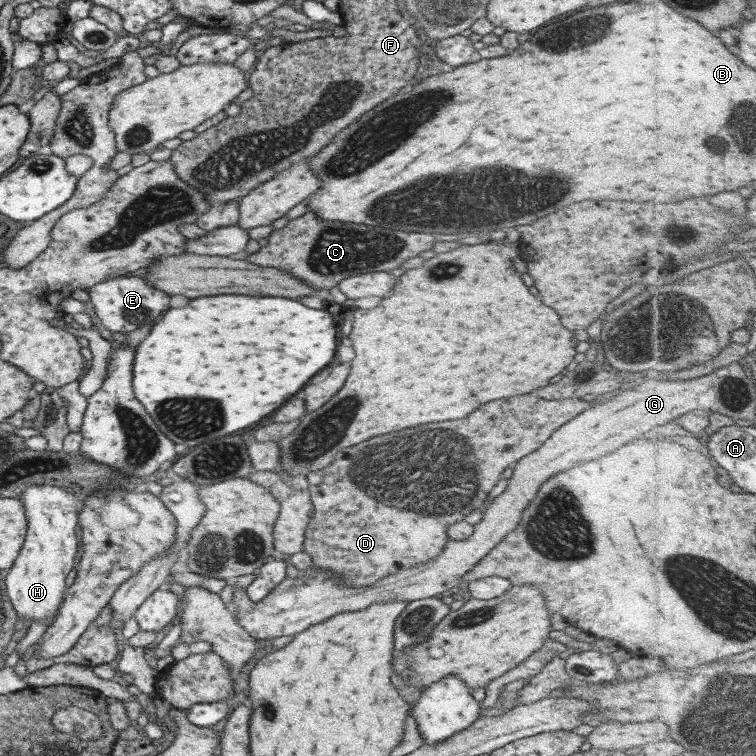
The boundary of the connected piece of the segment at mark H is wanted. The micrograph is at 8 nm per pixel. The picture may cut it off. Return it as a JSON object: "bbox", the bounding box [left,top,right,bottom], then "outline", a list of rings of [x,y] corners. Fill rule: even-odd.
{"bbox":[3,485,79,624],"outline":[[[34,485],[28,487],[19,498],[24,507],[27,528],[18,556],[13,565],[6,570],[7,576],[3,582],[5,594],[9,598],[8,604],[11,604],[16,616],[27,622],[47,624],[63,602],[65,578],[73,569],[79,550],[79,503],[72,495],[55,486]]]}

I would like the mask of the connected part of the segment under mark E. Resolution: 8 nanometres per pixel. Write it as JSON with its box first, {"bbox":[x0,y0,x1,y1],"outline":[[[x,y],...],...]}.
{"bbox":[86,275,169,334],"outline":[[[121,275],[107,278],[103,282],[95,283],[86,291],[89,301],[93,305],[94,313],[99,318],[99,325],[111,333],[127,334],[147,322],[157,322],[169,304],[167,296],[163,292],[151,288],[143,278],[137,276]]]}

